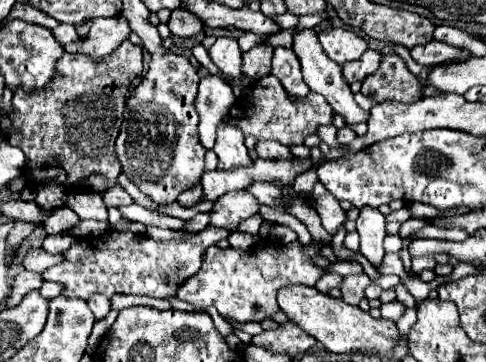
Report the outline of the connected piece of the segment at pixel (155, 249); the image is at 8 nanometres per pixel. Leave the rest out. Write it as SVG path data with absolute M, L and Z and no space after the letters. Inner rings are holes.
M206 227L204 231L192 235L190 239L170 239L158 241L146 235L134 235L130 231L106 231L98 237L80 237L68 251L64 251L64 261L42 271L44 281L54 281L64 285L64 297L88 301L94 293L102 293L108 299L112 295L148 295L158 299L176 297L176 287L196 275L202 265L204 251L226 239L230 233L218 227Z

